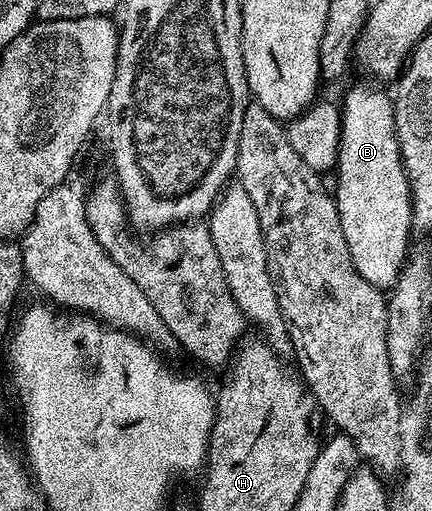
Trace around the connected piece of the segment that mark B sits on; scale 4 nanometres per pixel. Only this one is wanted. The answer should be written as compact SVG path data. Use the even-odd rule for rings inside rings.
M368 84L372 86L352 86L348 90L348 95L345 96L344 102L342 101L342 113L340 116L340 152L336 155L336 164L334 167L335 173L340 173L336 178L336 190L334 186L334 197L336 200L336 207L340 213L342 220L342 233L346 236L346 244L350 248L350 256L354 260L354 268L358 268L358 272L366 280L370 280L370 284L374 284L374 288L388 292L395 287L396 282L400 278L400 272L404 268L408 254L408 238L413 237L412 232L412 193L410 192L410 184L408 177L404 171L402 164L402 152L398 144L398 136L396 135L396 107L393 99L376 84Z

